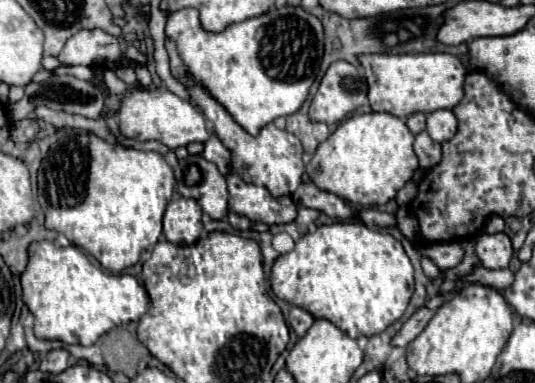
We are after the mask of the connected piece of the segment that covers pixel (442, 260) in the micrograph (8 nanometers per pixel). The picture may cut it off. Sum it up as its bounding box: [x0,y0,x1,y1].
[422,241,464,269]

